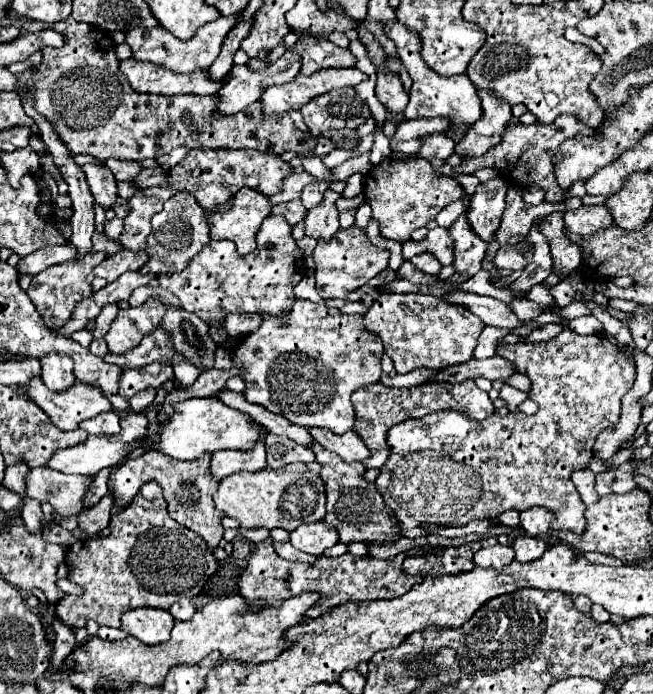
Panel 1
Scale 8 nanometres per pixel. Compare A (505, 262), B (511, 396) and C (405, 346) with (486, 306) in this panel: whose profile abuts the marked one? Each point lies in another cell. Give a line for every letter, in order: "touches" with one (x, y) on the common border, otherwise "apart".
A: apart
B: apart
C: touches (465, 309)

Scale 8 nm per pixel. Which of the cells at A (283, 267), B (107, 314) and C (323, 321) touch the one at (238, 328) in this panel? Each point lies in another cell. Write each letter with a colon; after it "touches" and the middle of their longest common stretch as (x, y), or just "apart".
A: touches (239, 313)
B: apart
C: touches (254, 329)

